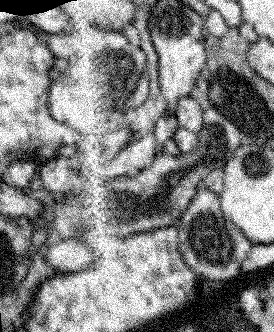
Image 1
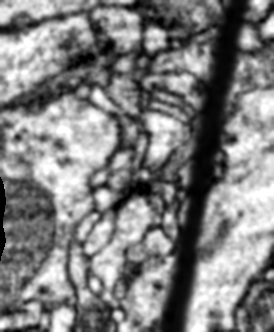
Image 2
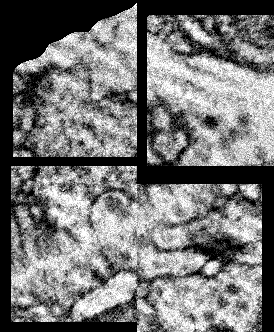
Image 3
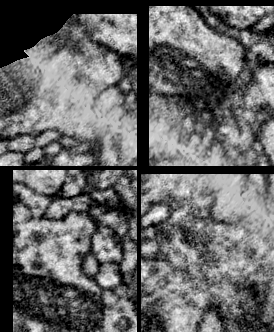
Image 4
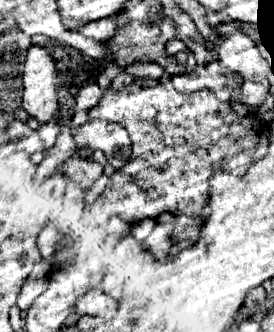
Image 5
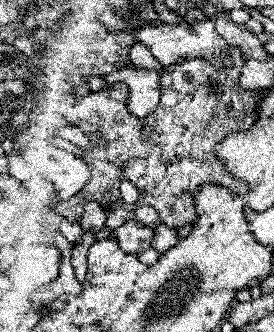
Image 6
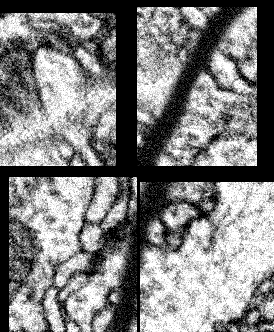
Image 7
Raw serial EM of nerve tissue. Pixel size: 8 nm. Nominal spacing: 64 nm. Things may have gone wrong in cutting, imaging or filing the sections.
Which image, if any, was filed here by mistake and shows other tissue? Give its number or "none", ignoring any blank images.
1

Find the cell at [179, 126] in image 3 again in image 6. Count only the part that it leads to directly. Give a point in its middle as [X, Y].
[134, 238]

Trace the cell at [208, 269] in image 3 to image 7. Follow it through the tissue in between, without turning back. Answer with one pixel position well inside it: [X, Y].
[93, 241]

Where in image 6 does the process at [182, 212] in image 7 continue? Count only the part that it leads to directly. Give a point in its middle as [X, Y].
[164, 238]

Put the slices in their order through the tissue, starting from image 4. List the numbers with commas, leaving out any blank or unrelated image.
4, 6, 2, 7, 5, 3

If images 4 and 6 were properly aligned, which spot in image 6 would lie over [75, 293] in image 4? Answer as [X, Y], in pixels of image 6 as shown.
[164, 280]

